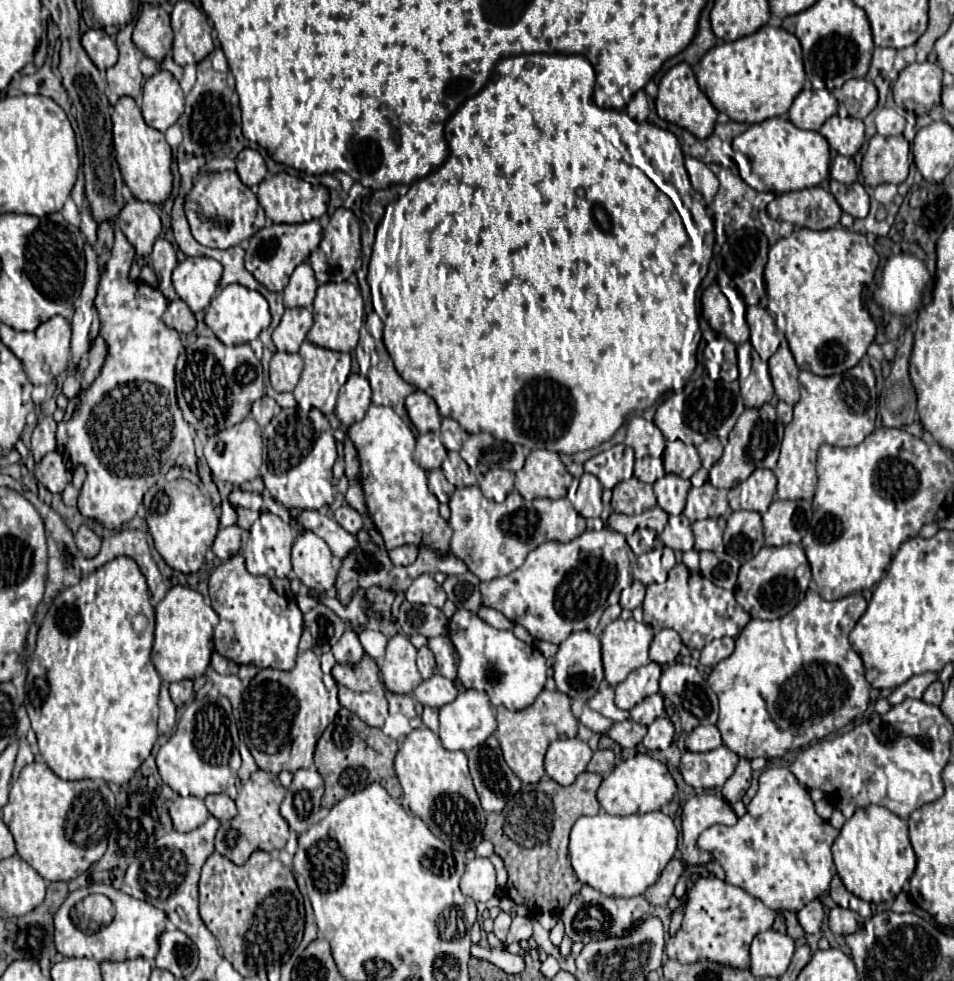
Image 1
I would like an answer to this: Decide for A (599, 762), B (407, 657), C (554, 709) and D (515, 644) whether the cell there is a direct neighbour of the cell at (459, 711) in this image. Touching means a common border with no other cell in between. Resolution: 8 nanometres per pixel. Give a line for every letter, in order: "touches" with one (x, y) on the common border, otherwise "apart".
A: apart
B: apart
C: touches (495, 720)
D: touches (484, 693)

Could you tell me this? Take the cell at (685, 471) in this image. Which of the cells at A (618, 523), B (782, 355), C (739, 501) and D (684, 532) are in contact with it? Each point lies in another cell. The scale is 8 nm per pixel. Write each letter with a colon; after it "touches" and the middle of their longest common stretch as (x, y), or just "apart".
A: apart
B: apart
C: apart
D: apart

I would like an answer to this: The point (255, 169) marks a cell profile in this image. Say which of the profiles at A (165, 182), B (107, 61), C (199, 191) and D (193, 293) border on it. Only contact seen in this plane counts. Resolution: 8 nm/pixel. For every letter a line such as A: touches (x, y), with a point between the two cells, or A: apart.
A: apart
B: apart
C: touches (239, 177)
D: apart

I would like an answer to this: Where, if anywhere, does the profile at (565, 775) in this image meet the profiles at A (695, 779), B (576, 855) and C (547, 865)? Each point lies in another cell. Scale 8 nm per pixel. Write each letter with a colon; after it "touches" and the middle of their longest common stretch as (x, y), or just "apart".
A: apart
B: apart
C: touches (560, 783)

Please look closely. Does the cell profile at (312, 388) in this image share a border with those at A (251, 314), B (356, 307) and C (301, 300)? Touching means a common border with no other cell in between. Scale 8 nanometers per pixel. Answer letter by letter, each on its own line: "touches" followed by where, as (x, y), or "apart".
A: apart
B: touches (327, 347)
C: apart

